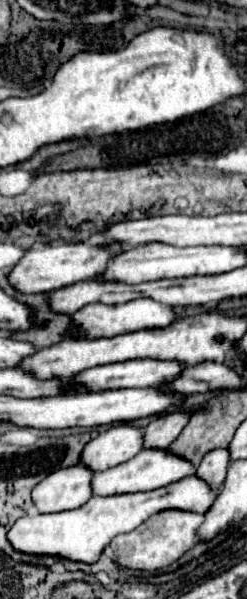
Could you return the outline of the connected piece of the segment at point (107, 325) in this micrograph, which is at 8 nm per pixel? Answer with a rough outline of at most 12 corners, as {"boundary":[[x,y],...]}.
{"boundary":[[149,298],[73,314],[85,338],[165,328],[177,316]]}

